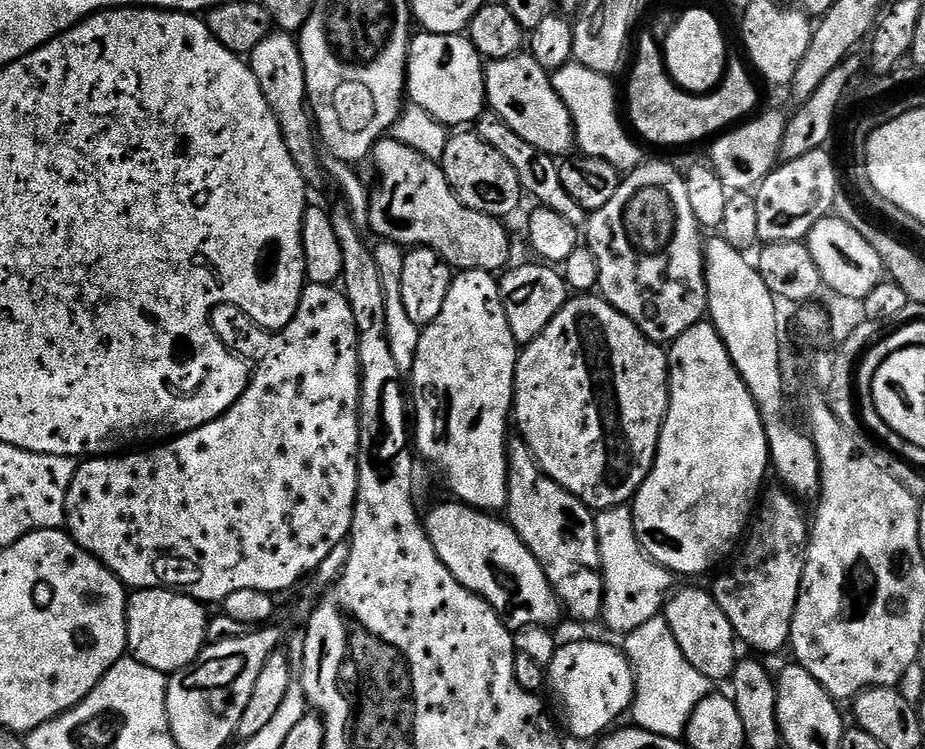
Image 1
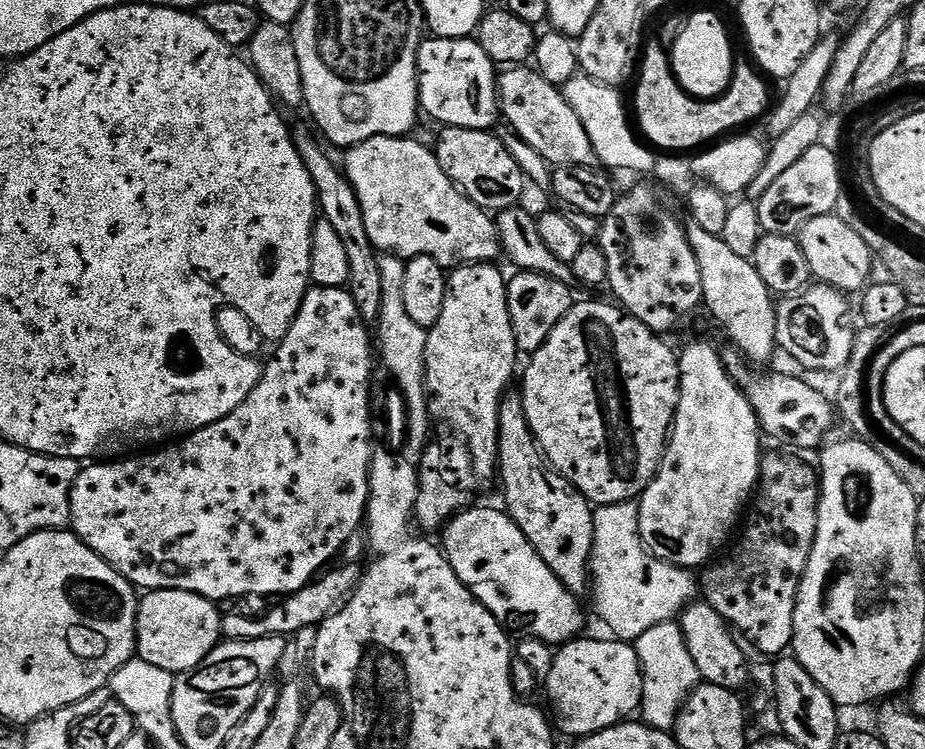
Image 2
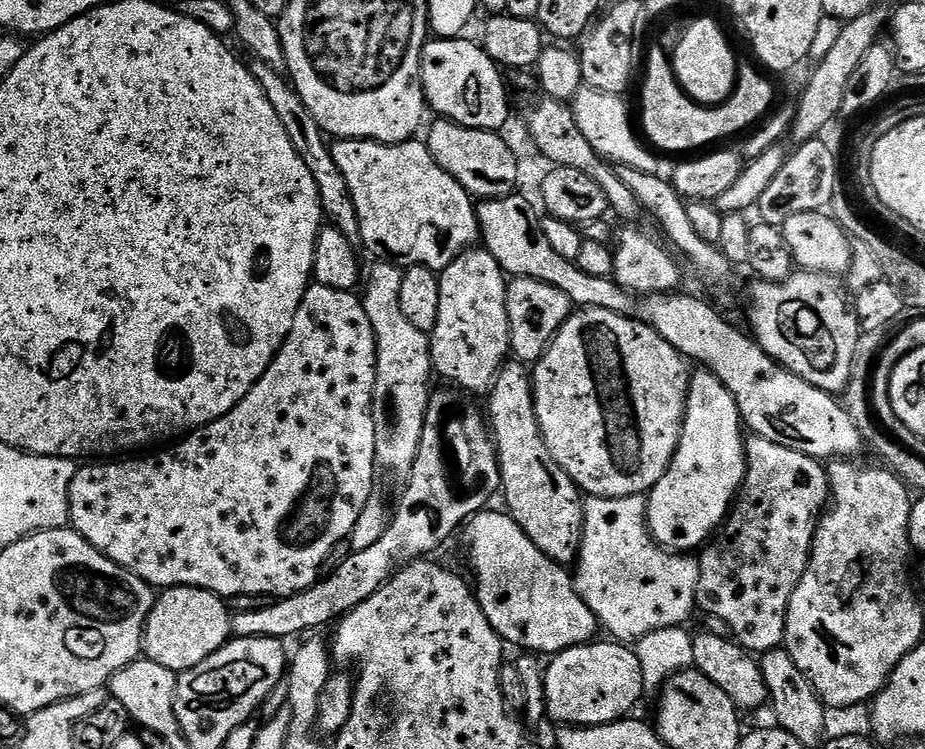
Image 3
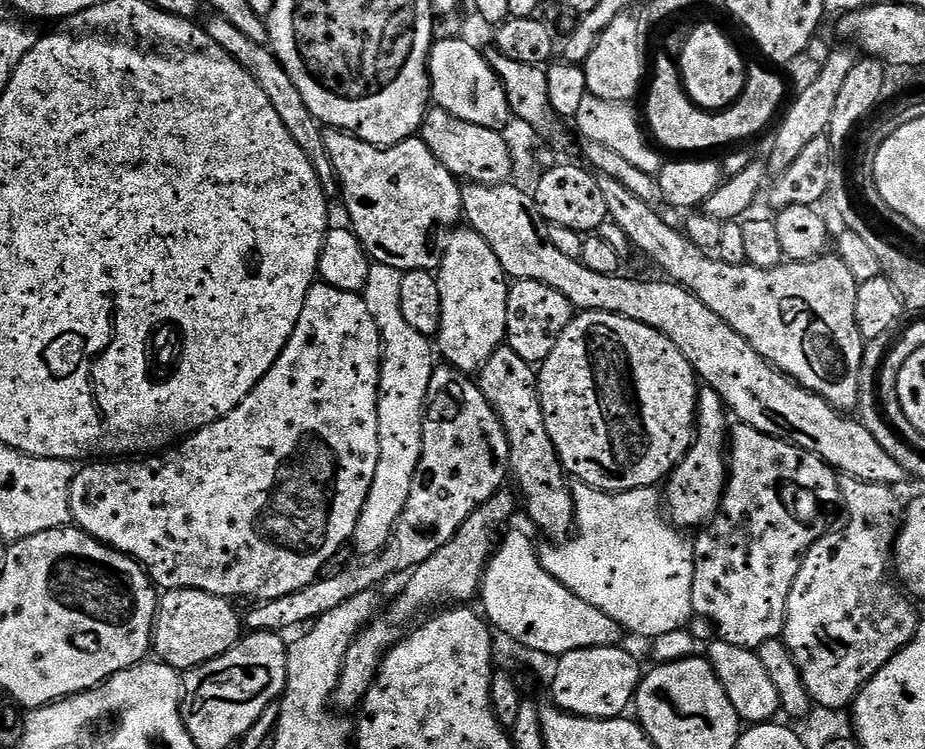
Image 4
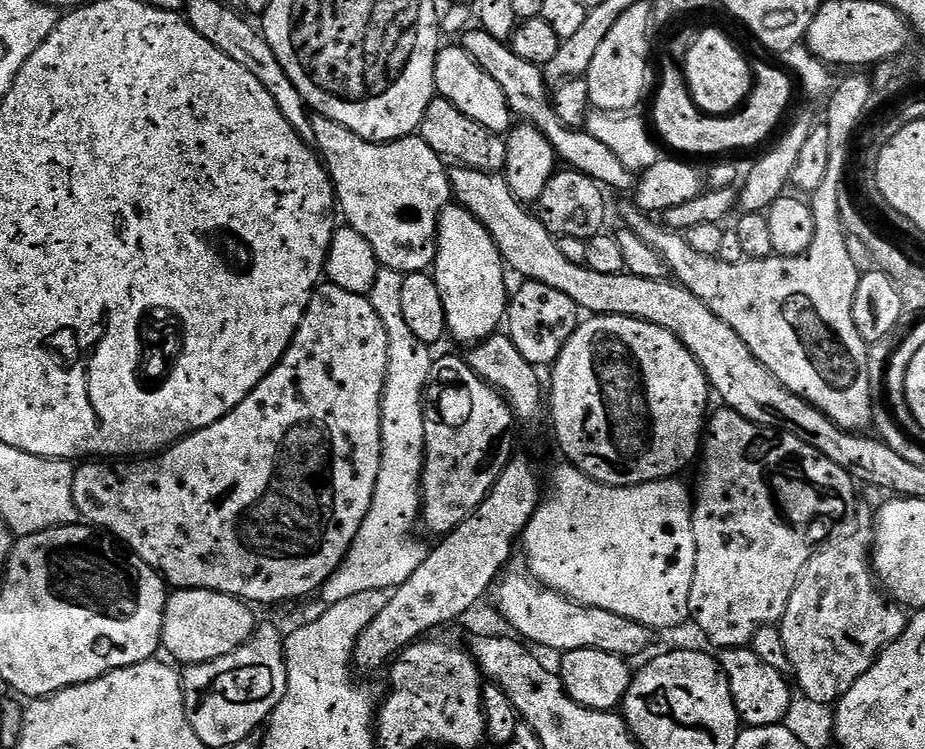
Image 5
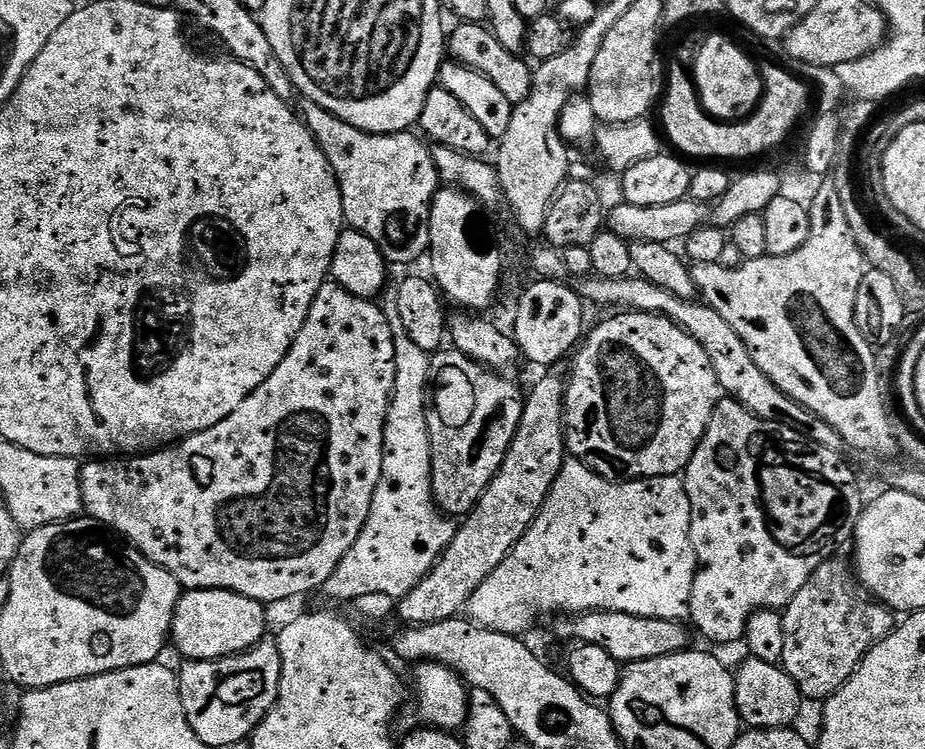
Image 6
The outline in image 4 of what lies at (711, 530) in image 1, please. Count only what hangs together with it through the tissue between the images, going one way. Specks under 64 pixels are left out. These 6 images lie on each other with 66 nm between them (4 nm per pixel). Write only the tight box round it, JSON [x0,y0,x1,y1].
[666,391,730,530]

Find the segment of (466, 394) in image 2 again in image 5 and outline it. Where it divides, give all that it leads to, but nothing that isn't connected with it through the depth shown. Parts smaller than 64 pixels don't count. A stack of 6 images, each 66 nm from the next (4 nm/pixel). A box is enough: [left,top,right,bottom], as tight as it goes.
[434,202,510,346]

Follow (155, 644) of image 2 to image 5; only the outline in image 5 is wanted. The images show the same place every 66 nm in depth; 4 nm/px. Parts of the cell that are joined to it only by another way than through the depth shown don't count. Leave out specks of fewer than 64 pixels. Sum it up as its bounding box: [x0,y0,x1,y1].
[160,588,258,666]

